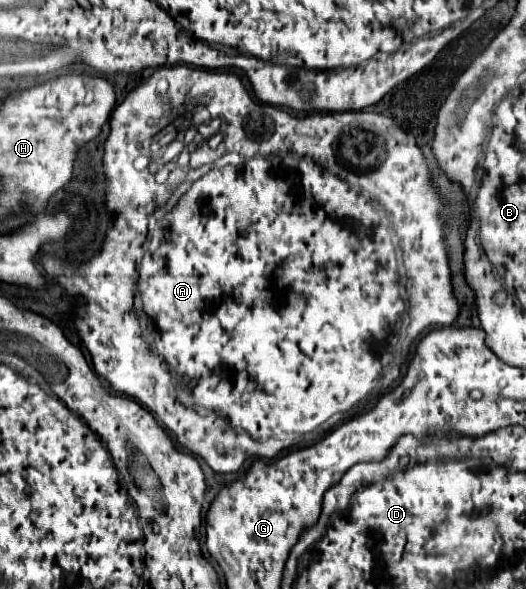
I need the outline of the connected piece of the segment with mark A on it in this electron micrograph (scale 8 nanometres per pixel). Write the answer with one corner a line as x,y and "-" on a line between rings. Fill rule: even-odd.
175,65
175,66
173,66
173,67
160,67
160,68
158,68
158,71
156,71
156,73
154,73
154,75
152,75
152,77
150,77
150,79
148,79
148,81
146,81
146,83
142,83
142,85
140,85
140,87
136,87
136,89
134,89
134,91
132,91
132,93
128,93
128,97
126,97
126,99
124,99
124,101
122,101
122,103
120,103
120,105
118,105
118,107
116,107
116,109
114,109
114,113
112,113
112,123
110,123
110,135
108,135
108,139
106,139
106,145
104,145
104,171
106,171
106,177
108,177
108,183
110,183
110,185
108,185
108,189
106,189
106,205
108,205
108,209
110,209
110,211
112,211
112,213
116,213
116,221
114,221
114,225
112,225
112,227
110,227
110,229
108,229
108,233
106,233
106,241
104,241
104,247
102,247
102,251
100,251
100,253
98,253
98,255
96,255
96,257
94,257
94,259
90,259
90,261
88,261
88,263
84,263
84,265
80,265
80,267
74,267
74,265
68,265
68,263
64,263
64,261
60,261
60,259
54,259
54,257
48,257
48,259
44,259
44,269
46,269
46,273
48,273
48,275
50,275
50,277
54,277
54,279
56,279
56,281
58,281
58,283
60,283
60,285
62,285
62,287
64,287
64,289
66,289
66,291
68,291
68,293
70,293
70,295
78,295
78,293
80,293
80,295
82,295
82,297
84,297
84,299
86,299
86,303
84,303
84,307
82,307
82,309
80,309
80,313
78,313
78,315
76,315
76,321
74,321
74,323
76,323
76,329
78,329
78,333
80,333
80,339
82,339
82,341
84,341
84,345
86,345
86,347
88,347
88,351
90,351
90,355
92,355
92,363
94,363
94,369
96,369
96,373
98,373
98,375
100,375
100,377
104,377
104,379
106,379
106,381
108,381
108,383
110,383
110,387
112,387
112,389
114,389
114,391
118,391
118,393
124,393
124,395
128,395
128,397
132,397
132,399
136,399
136,401
138,401
138,403
140,403
140,405
144,405
144,407
146,407
146,409
150,409
150,413
154,413
154,417
156,417
156,419
158,419
158,421
160,421
160,423
162,423
162,425
164,425
164,427
166,427
166,429
168,429
168,431
170,431
170,433
172,433
172,435
174,435
174,437
176,437
176,441
178,441
178,443
180,443
180,445
182,445
182,447
186,447
186,449
188,449
188,451
190,451
190,453
192,453
192,455
198,455
198,457
202,457
202,459
204,459
204,461
206,461
206,463
208,463
208,465
210,465
210,467
212,467
212,469
214,469
214,471
218,471
218,473
232,473
232,471
238,471
238,469
242,469
242,467
244,467
244,465
246,465
246,463
248,463
248,461
252,461
252,451
248,451
248,447
240,447
240,433
238,433
238,431
236,431
236,429
242,429
242,431
244,431
244,433
246,433
246,441
250,441
250,439
254,439
254,441
258,441
258,443
264,443
264,441
268,441
268,439
270,439
270,437
276,437
276,435
280,435
280,433
296,433
296,435
304,435
304,433
308,433
308,431
314,431
314,429
316,429
316,427
318,427
318,425
322,425
322,423
324,423
324,421
328,421
328,419
330,419
330,417
332,417
332,415
336,415
336,413
346,413
346,411
350,411
350,409
352,409
352,407
354,407
354,405
358,405
358,403
360,403
360,401
362,401
362,399
364,399
364,397
366,397
366,395
368,395
368,393
374,393
374,391
376,391
376,389
378,389
378,387
380,387
380,379
382,379
382,377
384,377
384,373
386,373
386,369
387,369
387,368
389,368
389,367
390,367
390,365
392,365
392,353
384,353
384,351
382,351
382,349
380,349
380,345
384,345
384,341
386,341
386,337
388,337
388,335
390,335
390,339
392,339
392,345
394,345
394,347
396,347
396,349
394,349
394,353
396,353
396,359
398,359
398,361
402,361
402,363
404,363
404,362
405,362
405,361
406,361
406,360
407,360
407,359
405,359
405,358
406,358
406,357
407,357
407,356
408,356
408,355
409,355
409,353
410,353
410,351
409,351
409,350
410,350
410,347
411,347
411,345
410,345
410,346
409,346
409,345
408,345
408,342
407,342
407,336
408,336
408,335
418,335
418,333
420,333
420,331
422,331
422,329
424,329
424,327
430,327
430,325
452,325
452,323
454,323
454,319
456,319
456,315
458,315
458,303
456,303
456,299
454,299
454,293
452,293
452,283
450,283
450,267
448,267
448,257
446,257
446,247
444,247
444,231
442,231
442,225
444,225
444,223
442,223
442,211
444,211
444,201
442,201
442,199
440,199
440,197
438,197
438,195
436,195
436,191
434,191
434,187
432,187
432,185
430,185
430,173
428,173
428,167
426,167
426,163
424,163
424,157
422,157
422,151
420,151
420,149
418,149
418,145
416,145
416,139
414,139
414,137
412,137
412,135
410,135
410,133
406,133
406,131
404,131
404,129
400,129
400,127
398,127
398,125
394,125
394,123
392,123
392,121
390,121
390,119
388,119
388,117
384,117
384,115
380,115
380,113
364,113
364,111
356,111
356,113
314,113
314,115
308,115
308,117
302,117
302,119
298,119
298,117
294,117
294,115
290,115
290,113
286,113
286,111
282,111
282,109
278,109
278,107
274,107
274,105
266,105
266,103
260,103
260,101
254,101
254,99
252,99
252,97
250,97
250,93
248,93
248,91
246,91
246,87
244,87
244,85
242,85
242,81
240,81
240,79
238,79
238,77
236,77
236,75
232,75
232,73
216,73
216,71
206,71
206,69
200,69
200,68
192,68
192,67
188,67
188,65
-
196,105
204,105
204,107
208,107
208,111
210,111
210,113
212,113
212,117
216,117
216,119
220,119
220,133
222,133
222,135
224,135
224,145
226,145
226,149
228,149
228,151
238,151
238,153
242,153
242,155
244,155
244,157
248,157
248,155
256,155
256,151
260,151
260,155
270,155
270,153
272,153
272,151
296,151
296,155
294,155
294,153
278,153
278,155
270,155
270,157
268,157
268,163
266,163
266,159
264,159
264,157
260,157
260,155
258,155
258,157
252,157
252,159
248,159
248,161
244,161
244,163
242,163
242,165
238,165
238,167
234,167
234,165
228,165
228,167
224,167
224,169
216,169
216,167
214,167
214,169
212,169
212,171
210,171
210,173
206,173
206,175
204,175
204,177
202,177
202,179
198,179
198,181
196,181
196,183
194,183
194,185
192,185
192,187
190,187
190,191
186,191
186,193
184,193
184,195
182,195
182,197
180,197
180,199
178,199
178,203
176,203
176,205
174,205
174,209
172,209
172,211
170,211
170,213
166,213
166,219
164,219
164,221
162,221
162,223
158,223
158,227
156,227
156,231
154,231
154,233
152,233
152,235
150,235
150,237
148,237
148,247
146,247
146,253
144,253
144,257
142,257
142,261
140,261
140,279
138,279
138,271
136,271
136,261
138,261
138,257
140,257
140,255
142,255
142,245
144,245
144,241
146,241
146,235
148,235
148,221
144,221
144,219
148,219
148,217
150,217
150,215
152,215
152,213
154,213
154,211
156,211
156,209
158,209
158,207
160,207
160,205
161,205
161,206
162,206
162,205
164,205
164,204
165,204
165,203
166,203
166,202
167,202
167,201
168,201
168,199
169,199
169,198
170,198
170,196
171,196
171,195
168,195
168,183
165,183
165,184
164,184
164,185
160,185
160,184
159,184
159,183
156,183
156,181
154,181
154,175
152,175
152,173
150,173
150,171
148,171
148,169
144,169
144,171
136,171
136,169
134,169
134,159
136,159
136,157
138,157
138,155
140,155
140,153
142,153
142,141
144,141
144,133
158,133
158,131
160,131
160,129
162,129
162,123
168,123
168,117
178,117
178,115
180,115
180,113
178,113
178,109
188,109
188,107
196,107
-
364,141
368,141
368,157
364,157
-
348,183
354,183
354,185
358,185
358,187
362,187
362,189
364,189
364,191
368,191
368,193
370,193
370,197
372,197
372,199
374,199
374,201
376,201
376,203
374,203
374,201
368,201
368,199
366,199
366,197
364,197
364,199
360,199
360,193
358,193
358,191
356,191
356,189
352,189
352,187
350,187
350,185
348,185
-
378,203
380,203
380,205
382,205
382,207
384,207
384,211
386,211
386,213
388,213
388,215
390,215
390,223
392,223
392,229
390,229
390,225
388,225
388,221
386,221
386,217
384,217
384,211
382,211
382,209
380,209
380,205
378,205
-
406,275
408,275
408,277
410,277
410,279
412,279
412,283
414,283
414,287
406,287
406,285
407,285
407,283
410,283
410,282
408,282
408,279
407,279
407,276
406,276
-
137,282
138,282
138,291
140,291
140,295
142,295
142,299
144,299
144,313
146,313
146,315
148,315
148,317
150,317
150,321
152,321
152,325
154,325
154,331
156,331
156,333
158,333
158,335
154,335
154,343
152,343
152,345
154,345
154,347
152,347
152,349
154,349
154,351
156,351
156,353
158,353
158,355
156,355
156,353
154,353
154,351
152,351
152,349
150,349
150,345
148,345
148,343
146,343
146,341
144,341
144,339
142,339
142,327
140,327
140,323
138,323
138,317
136,317
136,313
134,313
134,298
135,298
135,295
136,295
136,293
137,293
-
402,323
404,323
404,333
398,333
398,335
396,335
396,333
394,333
394,331
398,331
398,329
400,329
400,327
402,327
-
168,371
170,371
170,375
172,375
172,377
174,377
174,381
180,381
180,385
182,385
182,389
184,389
184,391
188,391
188,393
190,393
190,399
186,399
186,405
188,405
188,407
194,407
194,409
196,409
196,411
194,411
194,409
192,409
192,411
186,411
186,409
184,409
184,403
180,403
180,401
178,401
178,393
176,393
176,387
174,387
174,383
172,383
172,377
170,377
170,379
168,379
-
220,407
222,407
222,409
224,409
224,407
226,407
226,409
228,409
228,415
226,415
226,417
230,417
230,425
232,425
232,427
228,427
228,419
226,419
226,417
224,417
224,415
222,415
222,409
220,409

